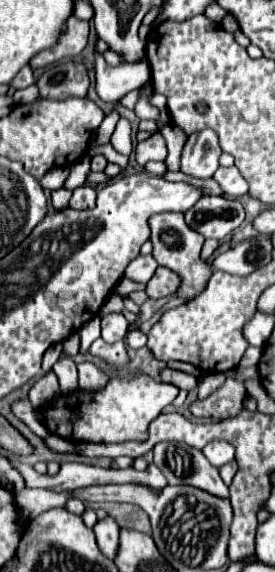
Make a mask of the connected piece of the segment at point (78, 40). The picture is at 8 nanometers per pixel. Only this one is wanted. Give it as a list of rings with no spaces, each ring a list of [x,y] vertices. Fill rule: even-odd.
[[[70,16],[62,36],[58,38],[58,44],[54,44],[54,48],[48,48],[46,52],[38,52],[38,56],[34,56],[34,60],[30,60],[32,70],[42,68],[42,66],[52,64],[62,58],[78,56],[88,44],[88,34],[90,34],[88,22],[78,20],[76,16]]]

